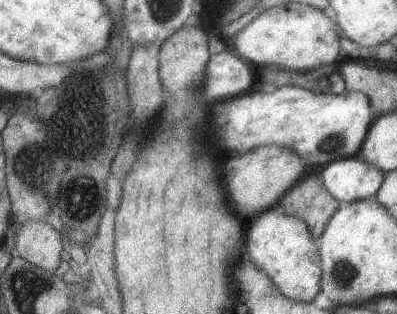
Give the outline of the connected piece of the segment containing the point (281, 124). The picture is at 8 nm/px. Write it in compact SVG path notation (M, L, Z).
M282 86L271 93L250 91L241 96L222 100L212 109L212 127L216 145L230 157L239 156L262 146L288 148L297 153L306 165L338 161L359 155L372 122L381 115L370 105L370 100L362 92L346 91L344 94L317 94L298 86Z

